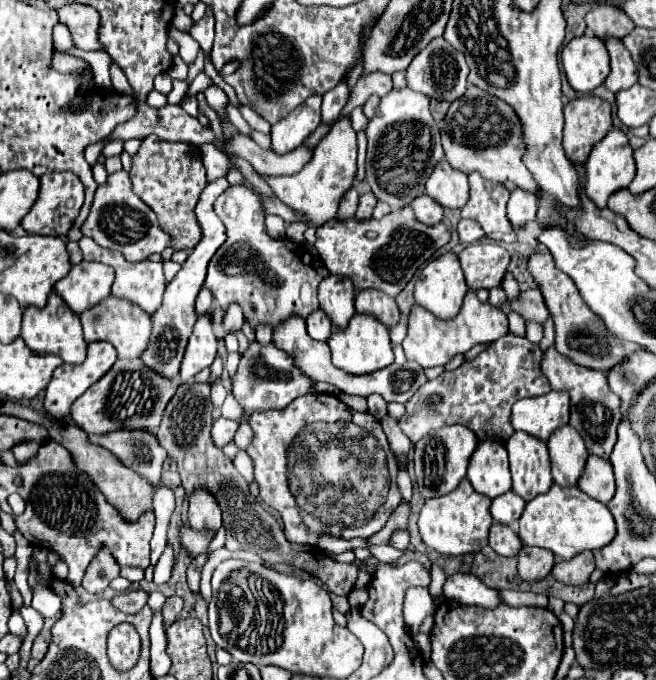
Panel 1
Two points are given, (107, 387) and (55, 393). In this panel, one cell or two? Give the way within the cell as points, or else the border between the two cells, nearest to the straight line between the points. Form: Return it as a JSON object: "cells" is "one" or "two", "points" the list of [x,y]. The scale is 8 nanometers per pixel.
{"cells":"two","points":[[69,415],[71,405],[90,386],[100,381],[100,378],[103,378],[104,374],[107,374],[112,369],[118,358]]}

